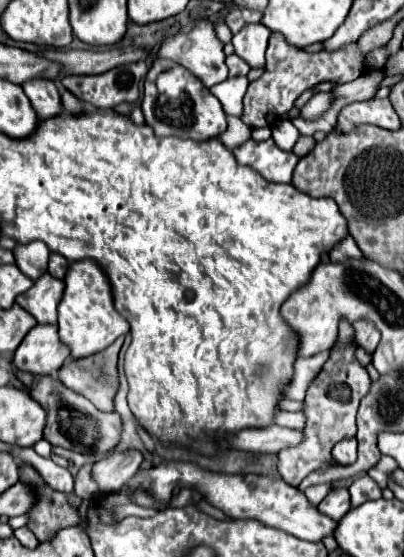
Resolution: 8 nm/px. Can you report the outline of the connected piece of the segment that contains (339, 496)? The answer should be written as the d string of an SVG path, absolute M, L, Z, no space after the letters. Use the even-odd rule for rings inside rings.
M332 489L322 503L318 505L318 511L328 515L330 519L342 519L350 511L350 495L348 489Z

